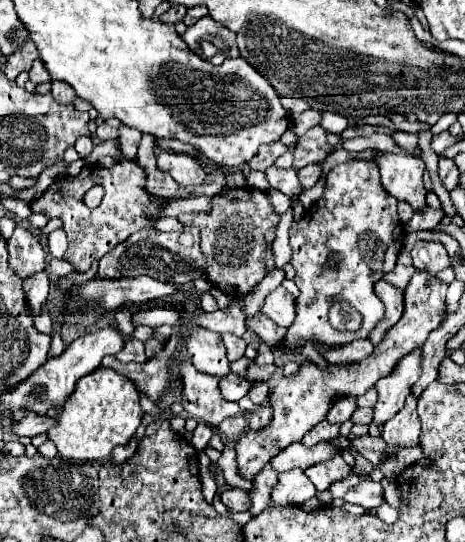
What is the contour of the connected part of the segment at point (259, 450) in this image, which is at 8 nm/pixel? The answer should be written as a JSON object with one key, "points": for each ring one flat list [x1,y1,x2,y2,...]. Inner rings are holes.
{"points":[[415,272,411,282,405,288,405,312,403,320,387,332,383,344,375,348,375,356,371,360,363,360,363,364,355,364,355,368,335,368,331,366,327,372,319,370,315,364,305,364,301,370,291,376,291,378,281,378,273,384,271,388,271,406,273,406,273,422,271,426,251,432,247,430,237,442,235,442,235,452,237,452,237,466,239,474,247,480,253,480,263,466,269,464,271,458,277,456,279,450,287,448,293,442,299,442,307,430,311,430,317,422,321,422,331,406,331,400,335,396,361,396,369,388,373,388,383,376,393,372,397,362,411,354,415,348,421,348,429,334,447,318,447,306,445,306,445,296,447,296,447,284,439,282,435,276,429,276,429,272]]}

